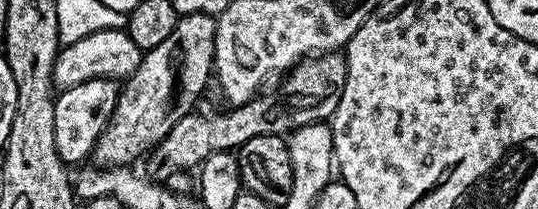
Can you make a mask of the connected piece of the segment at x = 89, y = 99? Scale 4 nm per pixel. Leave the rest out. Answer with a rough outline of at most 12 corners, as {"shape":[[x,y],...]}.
{"shape":[[116,80],[56,94],[55,151],[66,166],[92,158],[117,106]]}

